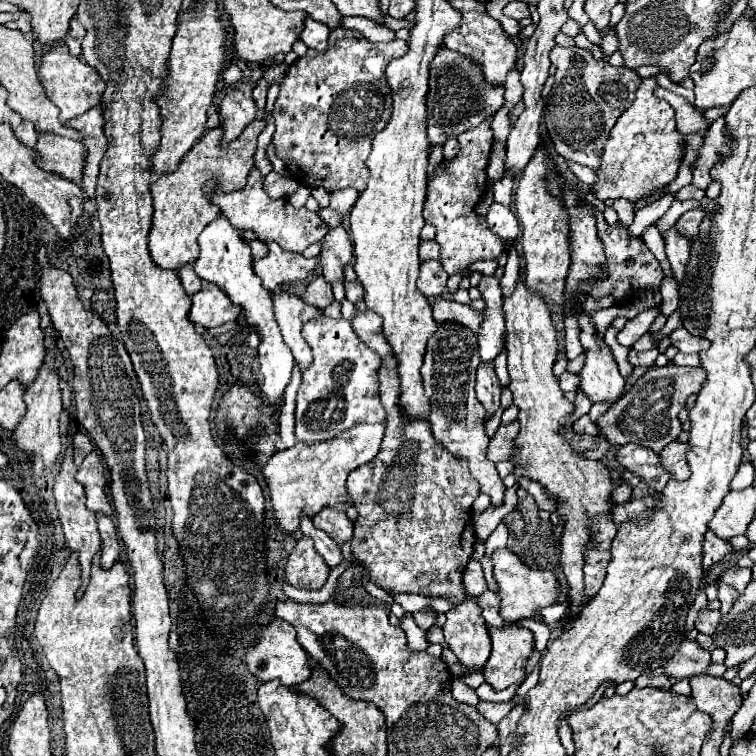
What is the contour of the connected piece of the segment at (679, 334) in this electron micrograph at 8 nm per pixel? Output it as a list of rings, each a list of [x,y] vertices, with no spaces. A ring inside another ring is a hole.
[[[676,328],[670,334],[670,342],[680,352],[702,352],[704,348],[708,348],[708,340],[702,340],[700,336],[692,336],[686,328]]]

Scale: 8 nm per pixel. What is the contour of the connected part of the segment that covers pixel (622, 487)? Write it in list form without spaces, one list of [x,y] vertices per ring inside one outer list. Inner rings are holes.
[[[621,482],[616,486],[616,490],[612,492],[612,504],[624,504],[632,498],[632,488],[626,482]]]

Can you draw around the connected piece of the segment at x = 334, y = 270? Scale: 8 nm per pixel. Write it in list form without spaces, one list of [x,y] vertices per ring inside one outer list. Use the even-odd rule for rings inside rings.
[[[342,226],[330,230],[324,240],[322,240],[322,250],[320,250],[320,266],[322,266],[322,276],[328,282],[342,280],[344,266],[352,258],[352,242]]]

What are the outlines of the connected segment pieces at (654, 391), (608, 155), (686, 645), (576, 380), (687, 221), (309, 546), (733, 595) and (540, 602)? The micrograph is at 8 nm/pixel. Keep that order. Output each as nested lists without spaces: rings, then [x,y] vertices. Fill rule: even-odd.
[[[668,364],[664,368],[650,368],[626,396],[622,396],[596,420],[600,436],[604,436],[614,446],[624,446],[628,442],[634,442],[654,452],[660,452],[666,444],[678,438],[680,434],[678,412],[686,406],[686,398],[690,394],[700,392],[704,380],[706,372],[700,366],[682,368]]]
[[[644,78],[636,90],[636,100],[610,130],[600,158],[600,168],[596,170],[598,180],[590,186],[590,192],[598,200],[626,198],[630,202],[638,202],[676,180],[684,152],[680,144],[682,134],[676,130],[672,106],[666,100],[656,98],[654,90],[656,78]]]
[[[680,640],[680,648],[668,664],[664,664],[664,674],[668,678],[690,678],[694,674],[706,674],[710,664],[710,652],[702,650],[696,642],[692,640]]]
[[[564,372],[560,376],[560,390],[562,392],[570,392],[570,390],[576,390],[580,384],[580,376],[578,374],[570,374],[570,372]]]
[[[700,208],[688,210],[688,212],[676,222],[676,228],[678,228],[680,234],[684,234],[688,240],[692,240],[692,238],[696,238],[696,234],[698,234],[698,226],[700,226],[702,218],[704,218],[704,212],[702,212]]]
[[[302,536],[298,544],[294,546],[292,554],[288,556],[284,574],[286,580],[294,588],[308,588],[308,590],[318,590],[326,584],[330,568],[324,564],[324,558],[316,552],[312,540]]]
[[[720,578],[716,580],[716,586],[718,586],[718,600],[720,600],[720,604],[722,604],[722,612],[726,614],[726,612],[732,608],[734,600],[738,598],[738,592],[736,592],[732,586],[724,584]]]
[[[508,548],[496,550],[492,556],[492,572],[494,580],[498,584],[498,596],[500,596],[500,616],[506,622],[518,622],[520,618],[530,618],[532,612],[540,612],[546,606],[552,606],[558,594],[558,584],[552,572],[540,572],[526,568],[520,558],[510,552]]]

